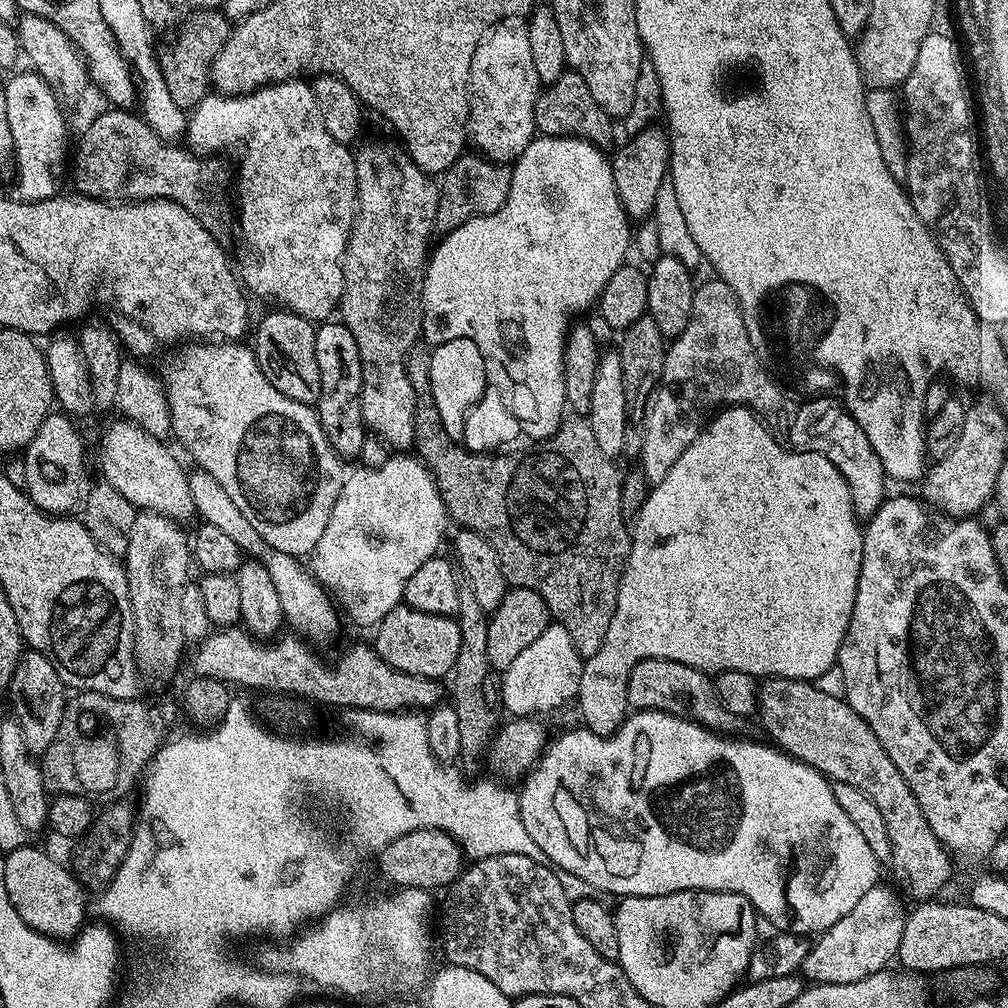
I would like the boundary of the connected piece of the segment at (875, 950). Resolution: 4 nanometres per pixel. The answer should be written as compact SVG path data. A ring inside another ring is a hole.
M877 884L834 926L821 933L808 951L801 975L811 983L840 985L861 981L870 974L883 971L897 954L905 929L907 907L905 901L890 889Z

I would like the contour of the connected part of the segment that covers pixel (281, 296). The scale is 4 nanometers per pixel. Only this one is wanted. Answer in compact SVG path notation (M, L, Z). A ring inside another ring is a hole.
M307 79L283 80L280 84L268 84L265 88L255 88L244 96L226 96L209 94L202 103L187 117L186 144L193 153L224 152L228 147L244 148L240 156L240 232L248 243L248 249L238 264L238 276L243 287L253 297L265 296L268 300L277 300L277 305L287 311L296 312L313 322L324 322L328 316L340 307L340 299L344 293L344 251L352 233L352 219L356 216L356 158L353 149L347 148L344 140L334 138L334 134L326 130L322 112L313 92L313 85Z

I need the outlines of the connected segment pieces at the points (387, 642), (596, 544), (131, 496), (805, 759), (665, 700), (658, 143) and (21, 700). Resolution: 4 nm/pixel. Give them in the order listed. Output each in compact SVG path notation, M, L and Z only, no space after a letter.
M407 606L396 607L375 625L374 647L390 667L406 674L431 678L447 677L456 667L458 646L462 646L460 623L450 616L426 614Z
M421 338L410 346L404 365L414 386L416 407L410 417L416 435L415 455L431 468L449 517L460 528L468 528L494 546L502 574L509 585L534 590L546 602L549 613L570 630L574 646L582 658L598 654L603 632L614 618L620 580L632 548L629 525L624 525L624 504L620 501L620 476L613 457L602 454L583 415L565 415L551 436L543 437L537 448L521 456L498 456L489 452L472 452L463 443L452 440L443 429L442 418L431 397L430 362L432 348Z
M116 418L104 428L100 436L100 472L103 483L114 486L122 498L130 501L137 510L157 512L177 522L196 516L194 498L190 498L190 484L186 468L168 449L163 440L146 434L137 424Z
M781 676L765 679L759 685L758 721L768 731L767 739L781 752L787 752L795 760L818 770L829 781L858 786L858 790L878 806L886 822L892 851L892 876L904 887L903 895L913 896L916 902L933 899L952 876L953 857L938 842L934 830L930 830L922 806L918 806L918 798L914 798L898 766L890 762L890 754L886 754L874 730L866 726L847 700L837 693L836 697L834 693L816 687L820 686L807 680L787 680Z
M640 660L628 676L628 702L633 709L669 712L721 734L735 733L732 731L742 724L741 717L730 714L730 710L726 710L726 706L722 706L722 702L716 697L716 685L709 673L686 666L681 660Z
M649 126L641 132L631 133L627 137L629 140L610 156L616 193L624 207L624 215L632 222L647 221L651 217L658 190L670 176L670 136L663 127L656 127Z
M27 649L21 653L18 666L9 684L10 696L14 698L15 717L24 725L24 735L29 737L29 752L34 756L43 755L53 742L62 721L68 692L58 677L58 672L48 656Z

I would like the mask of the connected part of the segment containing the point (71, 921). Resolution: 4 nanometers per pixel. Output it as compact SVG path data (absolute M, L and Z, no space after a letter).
M31 843L23 844L3 857L2 882L6 886L6 894L14 910L18 910L18 918L22 918L26 926L38 930L43 936L59 938L64 942L71 941L86 924L85 889L79 879L71 871L68 873L54 857L47 856L40 848L32 847Z

